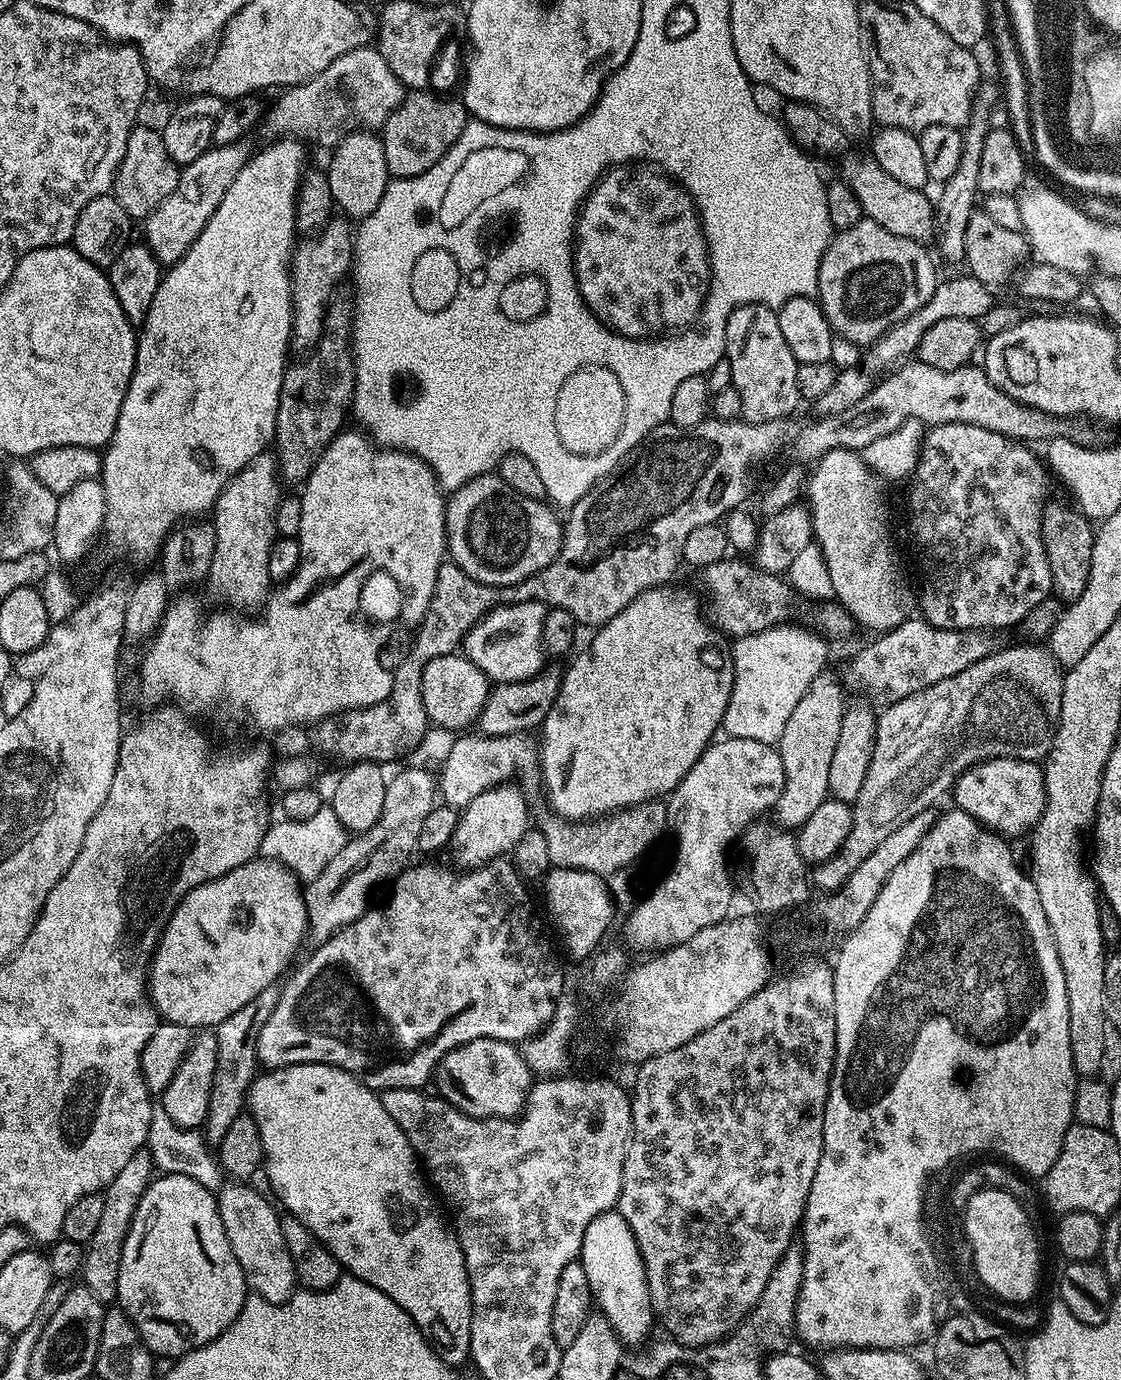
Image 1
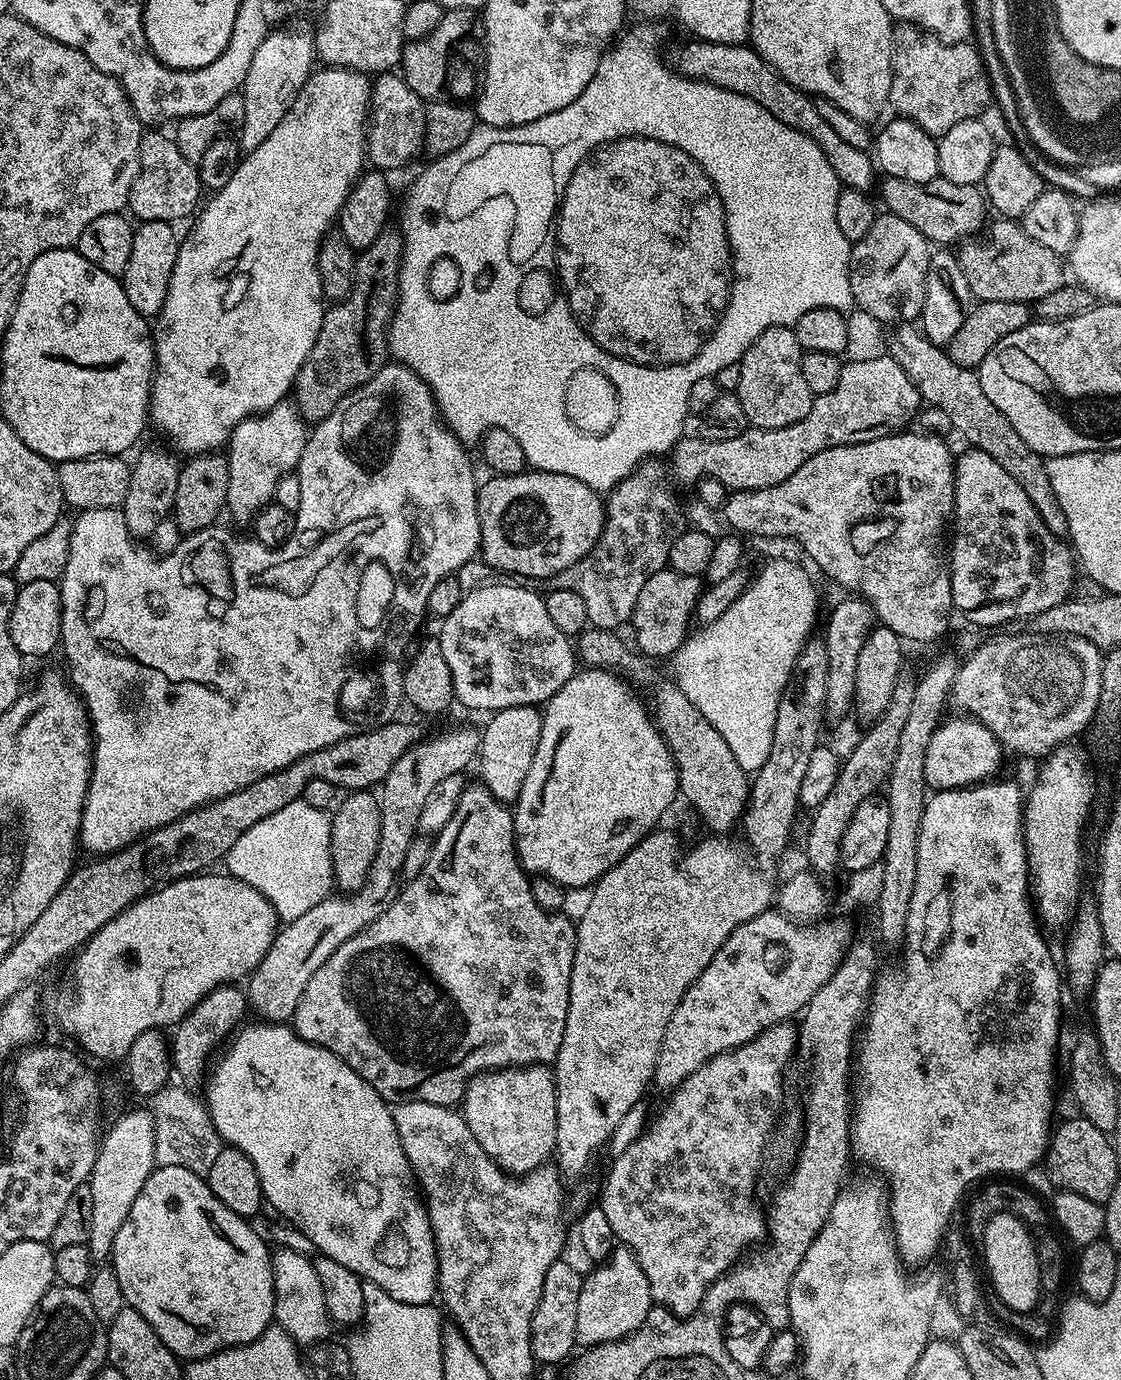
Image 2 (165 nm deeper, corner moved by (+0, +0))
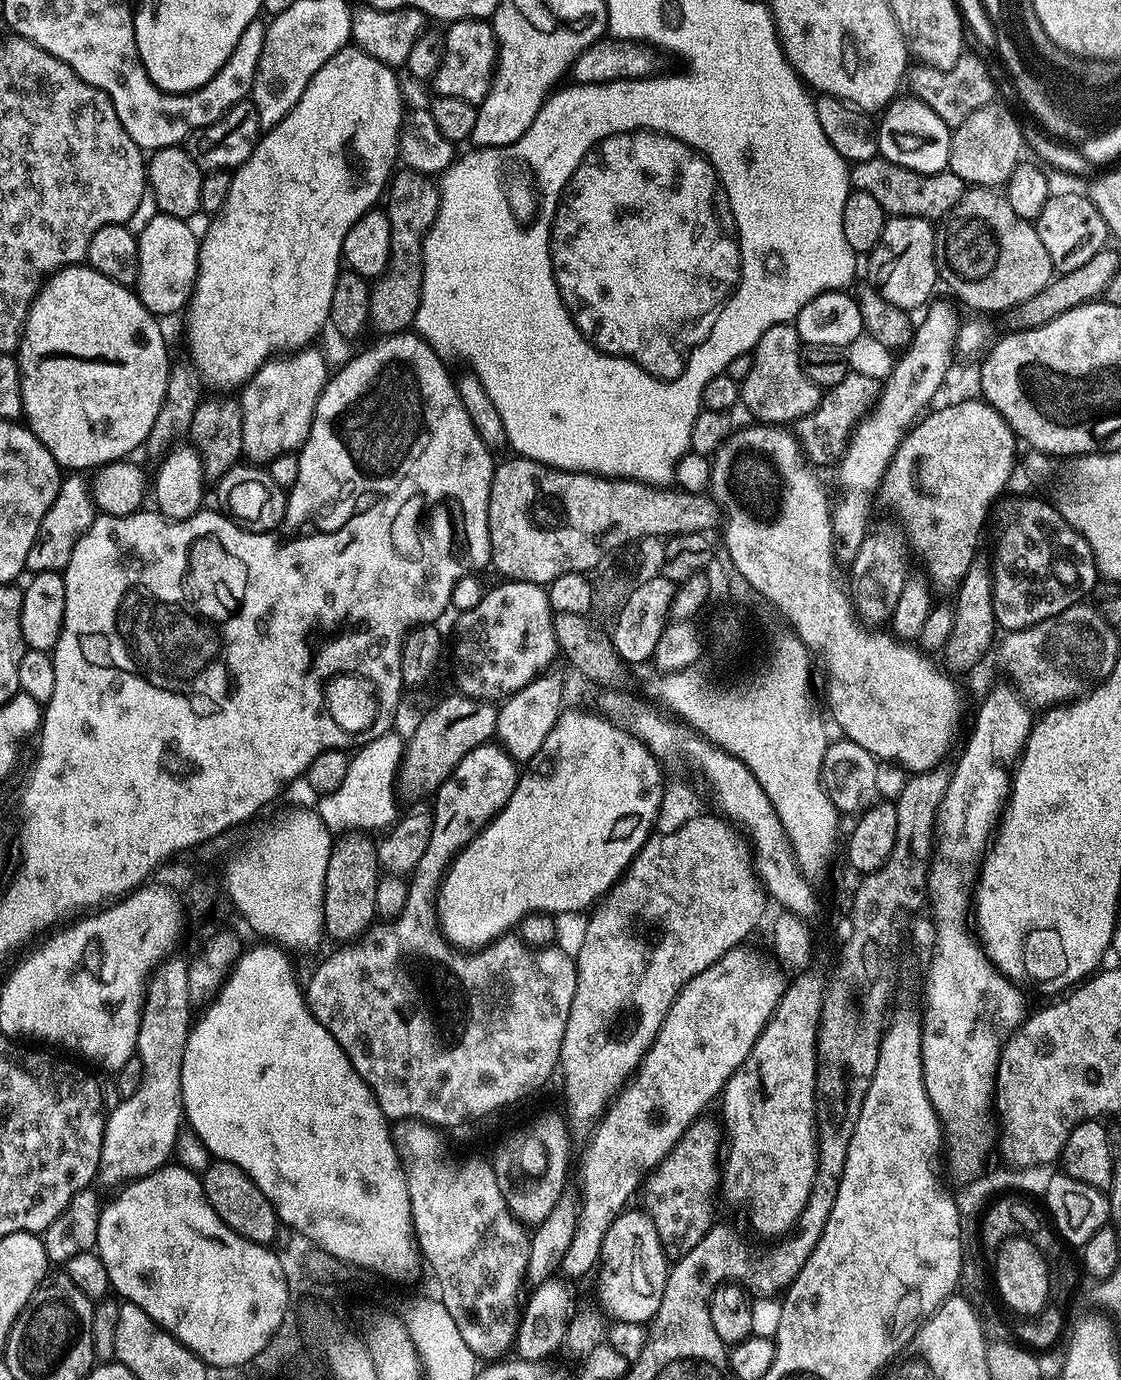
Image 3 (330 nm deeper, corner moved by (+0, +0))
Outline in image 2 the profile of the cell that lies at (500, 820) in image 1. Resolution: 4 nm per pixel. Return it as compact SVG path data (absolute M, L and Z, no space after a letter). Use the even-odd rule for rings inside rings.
M526 705L493 711L488 718L488 725L480 732L479 779L488 787L490 794L494 794L494 798L515 802L526 774L530 774L530 762L534 762L534 750L538 750L544 718L539 707Z

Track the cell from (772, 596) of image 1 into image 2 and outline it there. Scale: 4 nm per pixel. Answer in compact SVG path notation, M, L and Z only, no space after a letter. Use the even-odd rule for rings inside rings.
M667 566L654 574L654 578L642 586L642 594L638 594L638 602L632 611L630 629L632 628L632 636L636 639L635 647L648 658L671 657L690 635L688 623L693 623L701 591L702 580L699 576L678 574Z

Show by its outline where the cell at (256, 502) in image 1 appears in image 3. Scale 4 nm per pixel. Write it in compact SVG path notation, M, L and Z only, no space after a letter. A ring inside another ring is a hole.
M304 346L299 350L289 351L287 354L276 354L265 361L256 373L243 385L239 393L240 409L242 410L242 446L243 455L257 465L267 465L269 460L282 453L295 453L304 447L306 438L310 434L310 426L314 422L316 403L324 387L330 379L330 367L324 361L324 356L316 346Z

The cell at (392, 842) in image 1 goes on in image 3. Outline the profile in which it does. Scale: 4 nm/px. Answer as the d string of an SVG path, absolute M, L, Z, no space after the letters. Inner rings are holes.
M453 694L445 700L440 701L430 712L426 712L418 725L418 730L414 731L414 736L406 740L406 749L403 763L400 769L400 778L407 786L418 791L435 793L436 789L451 772L478 746L489 743L496 734L496 714L497 705L491 699L476 699L474 697Z

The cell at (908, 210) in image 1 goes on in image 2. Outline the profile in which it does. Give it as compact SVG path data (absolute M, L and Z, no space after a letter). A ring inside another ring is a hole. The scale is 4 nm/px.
M684 38L681 44L676 44L666 52L666 63L673 72L680 76L687 76L690 80L701 80L707 84L718 86L722 90L730 90L734 94L742 94L758 106L770 110L778 122L806 134L826 154L830 166L834 166L834 174L846 188L857 188L859 192L868 192L877 183L878 172L874 167L874 160L868 152L857 150L834 134L834 129L826 123L826 118L818 114L816 100L807 92L798 90L790 82L786 82L773 68L763 60L755 48L747 43L723 44L709 40Z

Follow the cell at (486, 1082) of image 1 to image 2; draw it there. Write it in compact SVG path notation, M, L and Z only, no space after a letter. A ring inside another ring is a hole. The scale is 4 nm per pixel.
M526 1064L523 1068L497 1068L491 1072L479 1072L464 1091L462 1115L466 1126L470 1126L470 1134L474 1134L474 1138L478 1138L478 1146L482 1146L482 1150L486 1150L488 1157L495 1160L497 1166L503 1172L513 1176L525 1176L527 1172L533 1172L536 1168L545 1167L556 1150L556 1077L553 1069L547 1064Z

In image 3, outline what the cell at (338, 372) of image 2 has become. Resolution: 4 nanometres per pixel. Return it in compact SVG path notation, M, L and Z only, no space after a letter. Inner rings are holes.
M405 167L404 172L397 171L393 175L387 189L386 189L386 211L390 218L390 258L388 259L388 269L378 277L378 279L371 285L372 297L370 298L370 312L372 319L370 321L373 329L377 328L380 334L391 334L393 332L402 332L411 329L416 322L416 315L418 314L418 306L422 298L422 278L424 277L424 239L429 230L434 226L434 218L438 218L438 210L440 209L440 185L433 177L428 176L425 172L415 172L413 168Z

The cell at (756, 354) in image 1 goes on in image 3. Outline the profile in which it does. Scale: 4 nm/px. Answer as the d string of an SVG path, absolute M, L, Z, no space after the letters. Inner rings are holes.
M792 322L770 326L770 330L766 330L762 334L762 338L758 338L755 348L751 351L750 374L746 374L746 378L740 384L740 398L743 407L748 407L748 412L752 418L765 424L788 426L802 419L806 414L810 414L820 405L822 389L813 380L806 378L800 361L801 347L800 335L797 334L795 323Z

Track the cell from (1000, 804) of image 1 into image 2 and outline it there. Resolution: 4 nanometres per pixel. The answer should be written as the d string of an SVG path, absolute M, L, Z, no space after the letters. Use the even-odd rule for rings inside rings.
M964 714L945 719L937 728L926 746L924 763L924 782L929 789L945 792L955 788L970 788L973 784L983 784L995 777L1000 763L1006 757L1005 749L999 740L982 726L982 722L973 720Z

